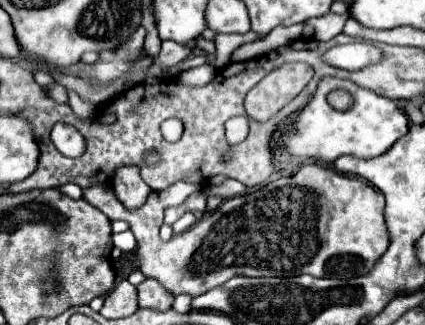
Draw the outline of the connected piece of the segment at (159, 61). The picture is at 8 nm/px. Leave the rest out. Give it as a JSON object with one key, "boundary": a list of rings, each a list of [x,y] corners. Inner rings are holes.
{"boundary":[[[162,41],[162,51],[158,53],[158,57],[154,57],[154,63],[148,67],[146,71],[146,77],[144,81],[146,83],[154,83],[154,81],[160,81],[164,79],[164,73],[174,67],[176,63],[184,61],[192,51],[182,45],[182,43],[176,43],[176,41]]]}

